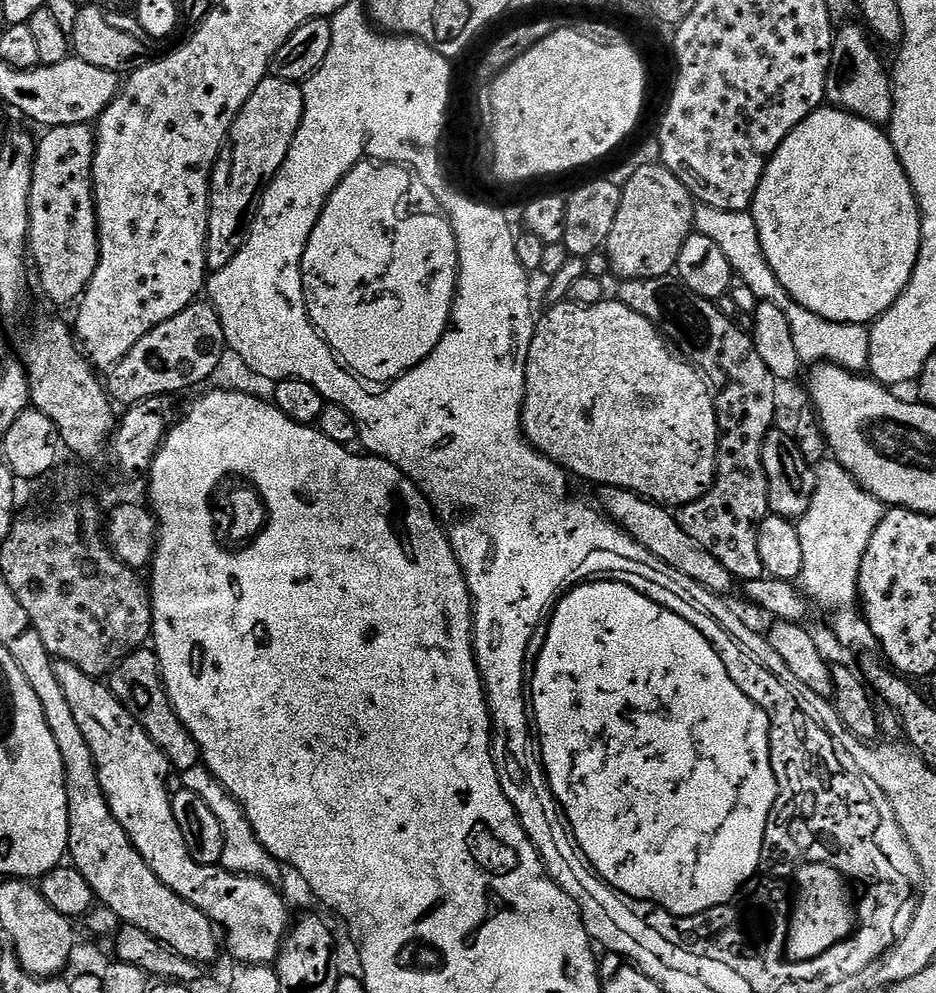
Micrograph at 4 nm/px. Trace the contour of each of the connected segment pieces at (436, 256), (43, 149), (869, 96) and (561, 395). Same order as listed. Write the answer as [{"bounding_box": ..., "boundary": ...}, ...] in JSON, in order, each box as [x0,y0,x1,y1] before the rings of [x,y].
[{"bounding_box":[304,162,460,386],"boundary":[[[361,162],[354,165],[350,174],[342,178],[342,182],[330,194],[318,222],[308,239],[308,245],[304,251],[304,297],[306,298],[306,310],[312,325],[319,330],[325,342],[331,346],[341,364],[349,372],[356,373],[361,380],[372,386],[387,386],[397,380],[402,374],[412,369],[413,361],[408,360],[408,348],[416,358],[423,357],[425,353],[434,350],[438,342],[442,342],[444,332],[452,318],[452,303],[456,297],[456,279],[460,273],[460,259],[458,258],[458,242],[454,238],[452,223],[448,217],[440,211],[432,199],[432,191],[422,182],[411,168],[402,164],[386,164],[383,162]]]},{"bounding_box":[28,124,100,305],"boundary":[[[71,124],[49,128],[39,137],[30,190],[30,230],[28,246],[38,288],[56,304],[75,305],[88,289],[94,270],[98,270],[100,232],[96,228],[96,195],[92,189],[92,167],[96,153],[96,134],[92,124]]]},{"bounding_box":[824,23,892,126],"boundary":[[[845,23],[835,29],[824,95],[831,107],[840,108],[843,112],[854,114],[872,124],[884,126],[892,119],[890,72],[886,64],[884,68],[880,61],[880,56],[876,53],[877,45],[870,39],[869,33],[859,23],[852,23]]]},{"bounding_box":[520,298,720,506],"boundary":[[[606,298],[601,304],[594,306],[561,302],[551,305],[547,310],[549,312],[544,317],[541,315],[536,321],[536,329],[530,342],[530,354],[526,362],[526,394],[524,409],[520,415],[524,437],[543,456],[560,465],[565,472],[573,477],[581,476],[584,480],[593,480],[596,486],[625,488],[638,493],[639,496],[645,496],[655,504],[665,506],[673,506],[672,504],[683,506],[702,498],[712,489],[712,483],[716,480],[716,451],[720,441],[720,427],[716,421],[716,407],[712,401],[713,395],[708,381],[693,364],[688,363],[669,347],[656,325],[642,318],[642,314],[630,310],[630,306],[620,303],[619,299]]]}]

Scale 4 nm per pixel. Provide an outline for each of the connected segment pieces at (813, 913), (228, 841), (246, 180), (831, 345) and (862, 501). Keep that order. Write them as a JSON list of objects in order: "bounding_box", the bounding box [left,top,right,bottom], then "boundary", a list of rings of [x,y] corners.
[{"bounding_box":[792,862,848,956],"boundary":[[[804,862],[796,873],[796,909],[792,927],[792,956],[816,956],[832,940],[848,932],[848,900],[844,900],[845,877],[828,864]]]},{"bounding_box":[182,762,282,881],"boundary":[[[202,762],[195,764],[182,775],[184,777],[184,788],[198,794],[198,798],[202,798],[202,802],[206,802],[206,806],[210,806],[214,818],[218,818],[218,823],[222,825],[224,841],[222,842],[220,867],[226,869],[227,872],[237,872],[239,876],[259,876],[261,880],[279,881],[280,871],[282,871],[280,861],[275,860],[264,849],[262,842],[258,842],[258,834],[254,834],[242,806],[226,790],[226,786],[222,786],[222,782],[218,782],[218,778],[214,778],[212,771]]]},{"bounding_box":[206,74,304,273],"boundary":[[[271,74],[264,77],[256,87],[254,94],[242,106],[242,110],[234,118],[224,145],[220,148],[220,157],[212,165],[212,187],[208,194],[208,237],[206,238],[206,262],[209,273],[222,270],[242,250],[248,237],[248,230],[260,205],[260,197],[264,195],[269,182],[278,174],[282,162],[286,162],[286,154],[294,142],[294,134],[302,122],[304,113],[304,90],[297,81],[283,80]]]},{"bounding_box":[695,204,870,374],"boundary":[[[700,204],[696,210],[695,231],[711,241],[722,250],[727,262],[732,267],[735,279],[748,287],[753,301],[773,304],[786,314],[786,322],[790,326],[790,335],[794,338],[794,346],[798,350],[801,365],[833,364],[845,368],[848,372],[864,374],[868,372],[868,355],[870,354],[869,329],[863,324],[843,324],[830,322],[814,310],[806,310],[792,295],[785,290],[782,282],[774,278],[774,270],[770,270],[770,262],[766,262],[766,254],[762,250],[762,242],[758,238],[758,226],[754,222],[751,211],[735,212],[734,210],[714,210],[714,206]]]},{"bounding_box":[797,458,886,655],"boundary":[[[829,458],[815,465],[816,482],[814,497],[810,507],[797,521],[799,538],[802,545],[802,570],[798,581],[799,587],[809,601],[833,614],[830,626],[837,642],[844,648],[856,651],[856,654],[875,655],[880,652],[880,643],[870,630],[868,621],[859,610],[858,574],[861,570],[862,554],[869,546],[870,535],[874,534],[878,522],[884,517],[886,508],[876,497],[870,495],[861,487],[848,472],[834,458]]]}]

